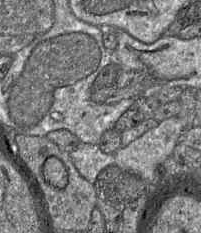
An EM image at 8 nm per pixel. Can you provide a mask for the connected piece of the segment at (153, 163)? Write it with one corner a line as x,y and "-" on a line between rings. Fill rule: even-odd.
178,116
165,119
128,146
115,152
115,165
131,172
149,186
159,181
159,168
172,156
185,128

